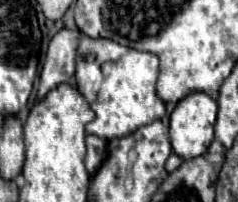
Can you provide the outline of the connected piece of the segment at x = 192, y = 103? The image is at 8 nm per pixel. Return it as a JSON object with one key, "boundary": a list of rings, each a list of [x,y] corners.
{"boundary":[[[205,93],[187,95],[169,117],[169,141],[183,159],[199,157],[213,141],[217,101]]]}

